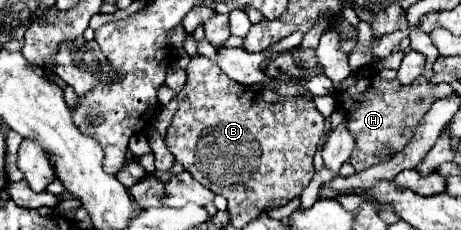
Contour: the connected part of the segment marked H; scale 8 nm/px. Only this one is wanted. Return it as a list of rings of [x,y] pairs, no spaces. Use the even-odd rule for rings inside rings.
[[[367,66],[351,72],[335,90],[335,98],[337,108],[345,116],[343,124],[355,138],[355,148],[349,162],[357,172],[361,172],[373,164],[379,164],[381,160],[389,160],[391,154],[401,152],[401,148],[405,148],[405,144],[413,138],[413,132],[429,106],[437,98],[445,96],[441,94],[441,84],[429,84],[423,76],[419,76],[413,84],[403,86],[399,80],[379,78],[379,72]],[[387,150],[391,150],[391,154],[387,154]]]

